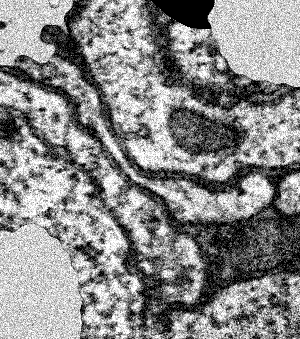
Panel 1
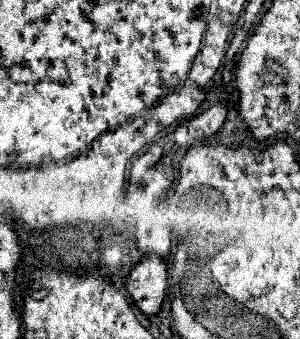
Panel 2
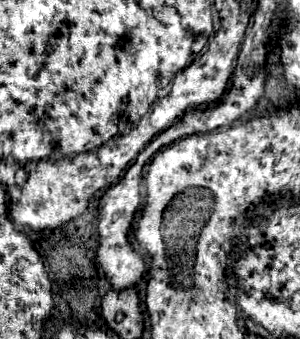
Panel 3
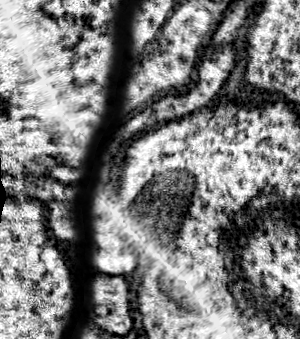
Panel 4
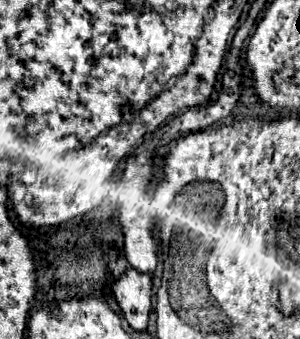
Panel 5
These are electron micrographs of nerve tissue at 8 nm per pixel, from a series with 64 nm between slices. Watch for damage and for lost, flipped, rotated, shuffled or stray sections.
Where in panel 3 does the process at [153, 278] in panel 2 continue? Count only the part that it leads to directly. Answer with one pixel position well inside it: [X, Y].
[120, 310]

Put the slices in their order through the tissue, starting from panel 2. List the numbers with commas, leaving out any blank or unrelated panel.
2, 5, 4, 3, 1

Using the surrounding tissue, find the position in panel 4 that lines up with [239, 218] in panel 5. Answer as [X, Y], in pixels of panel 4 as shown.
[219, 207]

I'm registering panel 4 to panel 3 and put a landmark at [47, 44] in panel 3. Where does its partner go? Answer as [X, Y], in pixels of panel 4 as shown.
[69, 51]

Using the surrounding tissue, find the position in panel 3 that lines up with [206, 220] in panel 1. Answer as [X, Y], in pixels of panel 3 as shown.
[93, 225]

